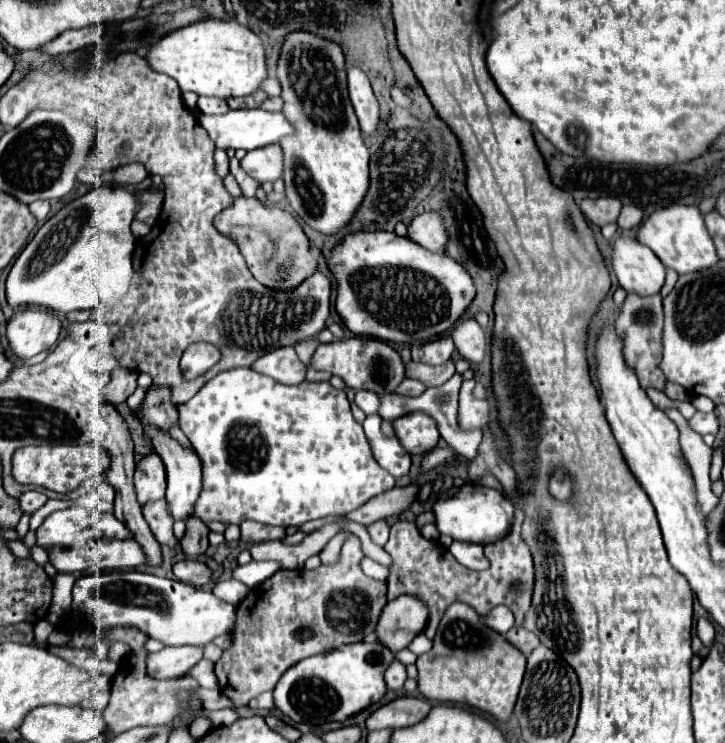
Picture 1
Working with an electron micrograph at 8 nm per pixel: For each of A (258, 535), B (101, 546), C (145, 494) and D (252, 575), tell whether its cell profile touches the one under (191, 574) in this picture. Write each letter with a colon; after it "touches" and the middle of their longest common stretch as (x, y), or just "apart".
A: apart
B: apart
C: apart
D: apart

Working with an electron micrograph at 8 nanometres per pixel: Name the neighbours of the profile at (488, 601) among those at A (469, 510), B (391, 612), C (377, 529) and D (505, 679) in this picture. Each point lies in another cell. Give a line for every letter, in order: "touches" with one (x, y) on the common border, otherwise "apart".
A: touches (507, 531)
B: touches (418, 597)
C: touches (388, 536)
D: touches (448, 607)

